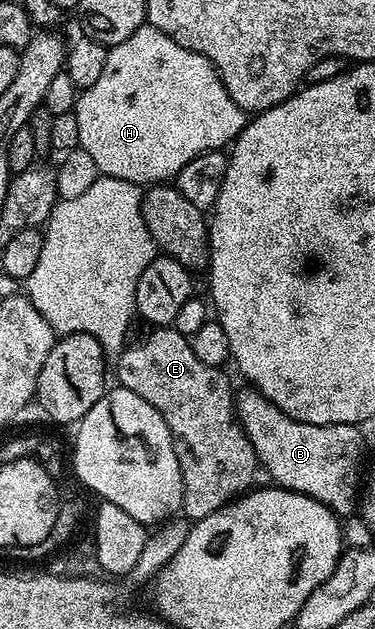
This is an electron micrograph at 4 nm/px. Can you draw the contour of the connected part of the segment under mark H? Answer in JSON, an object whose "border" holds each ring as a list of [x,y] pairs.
{"border":[[[148,23],[140,25],[135,31],[135,35],[130,35],[128,39],[123,39],[123,43],[109,49],[107,63],[103,66],[103,71],[100,73],[98,81],[95,82],[95,87],[78,92],[75,112],[79,119],[79,146],[95,159],[99,173],[107,177],[123,179],[138,187],[152,187],[172,182],[176,178],[177,172],[183,167],[187,167],[187,163],[191,163],[191,159],[195,159],[199,154],[221,151],[232,146],[247,124],[246,110],[240,109],[231,99],[231,95],[227,95],[227,87],[222,83],[217,68],[203,54],[175,43],[175,39],[163,35],[163,31],[159,31],[154,25]]]}

